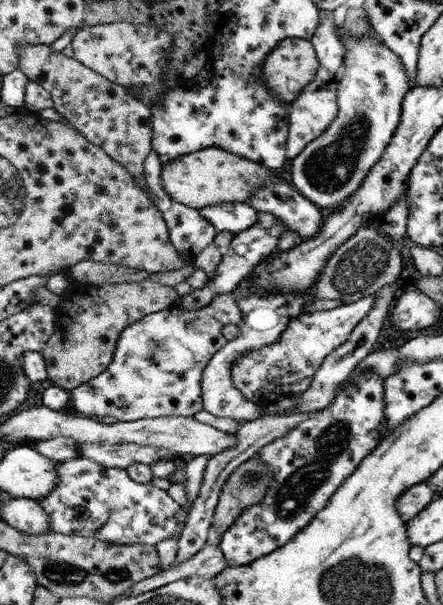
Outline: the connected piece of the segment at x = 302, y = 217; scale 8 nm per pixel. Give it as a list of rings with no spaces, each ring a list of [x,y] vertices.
[[[277,177],[274,181],[268,181],[264,187],[256,189],[248,204],[257,211],[274,215],[286,229],[298,233],[303,240],[318,235],[324,225],[325,213],[288,182]]]

